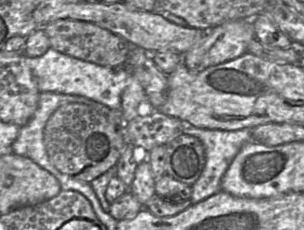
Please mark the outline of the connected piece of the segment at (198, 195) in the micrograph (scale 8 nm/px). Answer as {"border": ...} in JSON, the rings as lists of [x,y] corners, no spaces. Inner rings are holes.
{"border":[[[183,121],[183,133],[198,138],[205,149],[205,166],[198,180],[191,185],[190,200],[196,204],[221,190],[221,180],[240,149],[253,140],[253,130],[204,129]]]}

